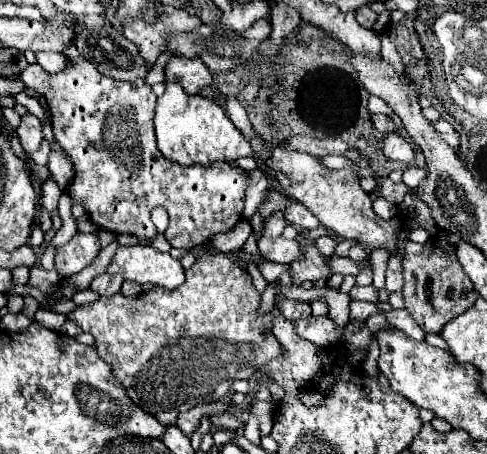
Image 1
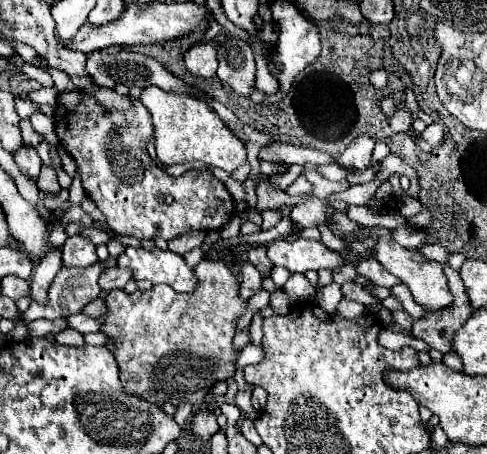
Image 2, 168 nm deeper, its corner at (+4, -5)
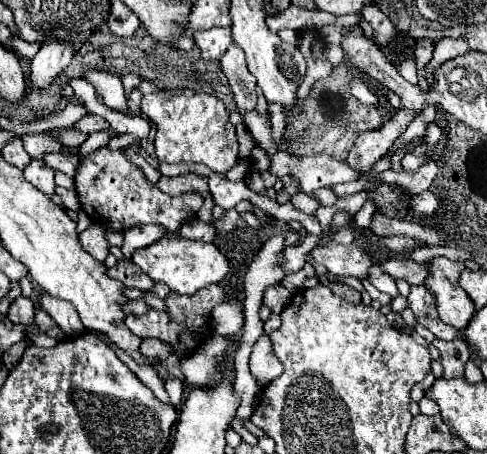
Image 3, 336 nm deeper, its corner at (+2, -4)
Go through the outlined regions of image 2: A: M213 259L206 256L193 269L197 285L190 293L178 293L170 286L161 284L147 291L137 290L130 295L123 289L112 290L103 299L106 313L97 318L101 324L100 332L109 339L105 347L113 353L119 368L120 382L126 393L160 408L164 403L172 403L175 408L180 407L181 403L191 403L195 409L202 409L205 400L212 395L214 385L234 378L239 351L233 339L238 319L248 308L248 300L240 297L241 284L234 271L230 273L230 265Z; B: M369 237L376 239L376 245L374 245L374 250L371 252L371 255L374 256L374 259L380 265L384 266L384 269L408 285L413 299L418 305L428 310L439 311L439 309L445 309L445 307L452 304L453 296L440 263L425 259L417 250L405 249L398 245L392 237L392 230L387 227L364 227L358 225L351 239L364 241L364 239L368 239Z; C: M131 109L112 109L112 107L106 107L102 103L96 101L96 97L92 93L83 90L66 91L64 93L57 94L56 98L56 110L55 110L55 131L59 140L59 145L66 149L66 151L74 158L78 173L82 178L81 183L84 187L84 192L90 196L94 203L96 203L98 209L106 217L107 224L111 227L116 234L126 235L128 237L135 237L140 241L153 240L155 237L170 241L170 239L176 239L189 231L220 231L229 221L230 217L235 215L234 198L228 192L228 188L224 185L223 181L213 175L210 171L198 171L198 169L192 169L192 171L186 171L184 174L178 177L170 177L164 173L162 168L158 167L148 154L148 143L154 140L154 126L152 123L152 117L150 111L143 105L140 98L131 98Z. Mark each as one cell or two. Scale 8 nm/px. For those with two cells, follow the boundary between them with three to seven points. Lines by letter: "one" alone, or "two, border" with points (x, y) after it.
A: one
B: one
C: one

